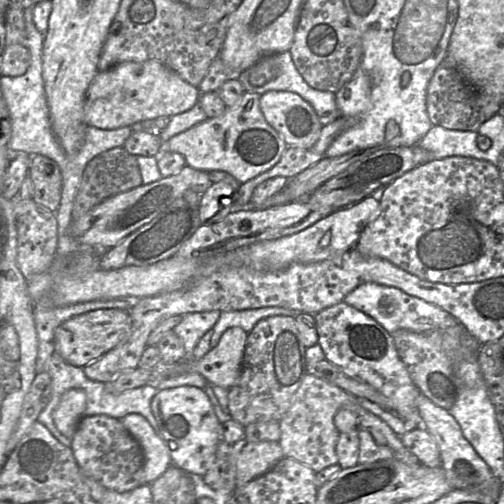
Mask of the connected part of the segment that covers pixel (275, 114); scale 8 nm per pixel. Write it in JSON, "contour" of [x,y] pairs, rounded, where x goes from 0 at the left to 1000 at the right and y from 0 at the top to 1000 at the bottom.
{"contour":[[[532,181],[514,194],[530,244],[569,290],[613,296],[631,280],[641,246],[621,212],[575,181]]]}

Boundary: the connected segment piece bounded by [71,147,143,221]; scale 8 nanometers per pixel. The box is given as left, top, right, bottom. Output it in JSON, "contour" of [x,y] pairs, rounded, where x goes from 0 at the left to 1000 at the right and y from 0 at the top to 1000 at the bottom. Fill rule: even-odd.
{"contour":[[[228,292],[196,306],[175,321],[165,339],[141,423],[143,438],[155,437],[208,395],[280,367],[282,351],[270,310],[256,306],[244,292]]]}

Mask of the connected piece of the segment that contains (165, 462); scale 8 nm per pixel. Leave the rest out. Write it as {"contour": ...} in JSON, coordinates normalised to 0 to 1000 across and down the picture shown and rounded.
{"contour":[[[260,819],[238,835],[282,889],[288,909],[286,960],[298,962],[343,921],[337,893],[282,823]]]}

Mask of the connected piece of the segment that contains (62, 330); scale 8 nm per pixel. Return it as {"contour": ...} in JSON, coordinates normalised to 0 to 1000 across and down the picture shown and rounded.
{"contour":[[[196,613],[159,623],[123,641],[109,655],[109,696],[137,722],[169,728],[234,687],[260,655],[258,617]]]}

